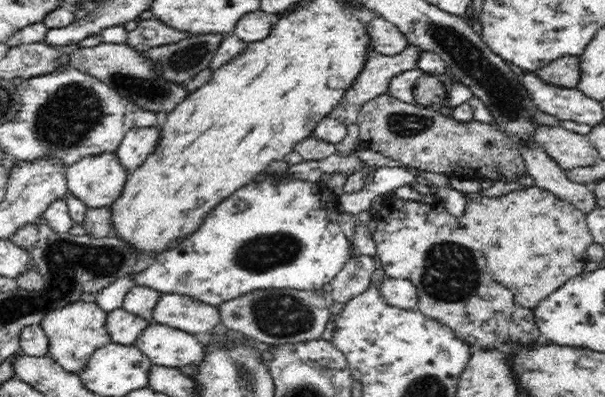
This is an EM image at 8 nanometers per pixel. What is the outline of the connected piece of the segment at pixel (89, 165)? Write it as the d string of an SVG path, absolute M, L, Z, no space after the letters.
M115 152L80 159L77 163L67 166L65 171L66 193L79 199L88 209L101 209L115 203L116 197L123 191L124 180L127 179L129 172L116 161Z

